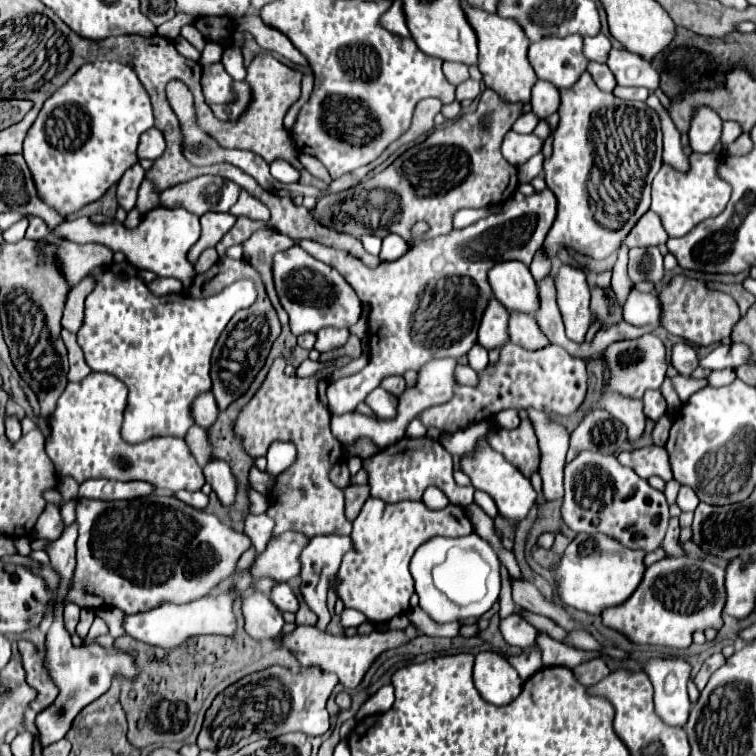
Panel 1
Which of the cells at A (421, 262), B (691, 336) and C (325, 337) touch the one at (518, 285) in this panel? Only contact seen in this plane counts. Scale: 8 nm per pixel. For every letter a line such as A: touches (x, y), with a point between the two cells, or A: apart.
A: touches (499, 263)
B: apart
C: apart

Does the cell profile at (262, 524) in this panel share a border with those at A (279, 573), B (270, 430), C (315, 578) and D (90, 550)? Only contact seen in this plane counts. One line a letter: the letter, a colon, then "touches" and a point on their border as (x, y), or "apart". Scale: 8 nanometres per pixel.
A: touches (265, 547)
B: touches (272, 521)
C: apart
D: touches (248, 537)

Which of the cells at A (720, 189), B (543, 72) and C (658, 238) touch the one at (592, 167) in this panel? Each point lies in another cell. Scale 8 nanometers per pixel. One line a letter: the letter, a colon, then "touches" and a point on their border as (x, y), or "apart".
A: touches (658, 170)
B: touches (574, 83)
C: touches (627, 234)

